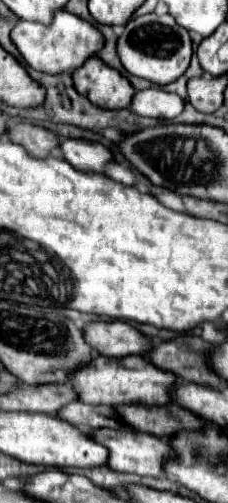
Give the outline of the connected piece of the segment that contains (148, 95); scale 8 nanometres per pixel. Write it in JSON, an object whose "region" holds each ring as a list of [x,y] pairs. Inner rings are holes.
{"region":[[[145,89],[137,91],[131,103],[131,111],[141,117],[153,119],[175,119],[185,107],[185,101],[179,95],[167,93],[163,89]]]}

